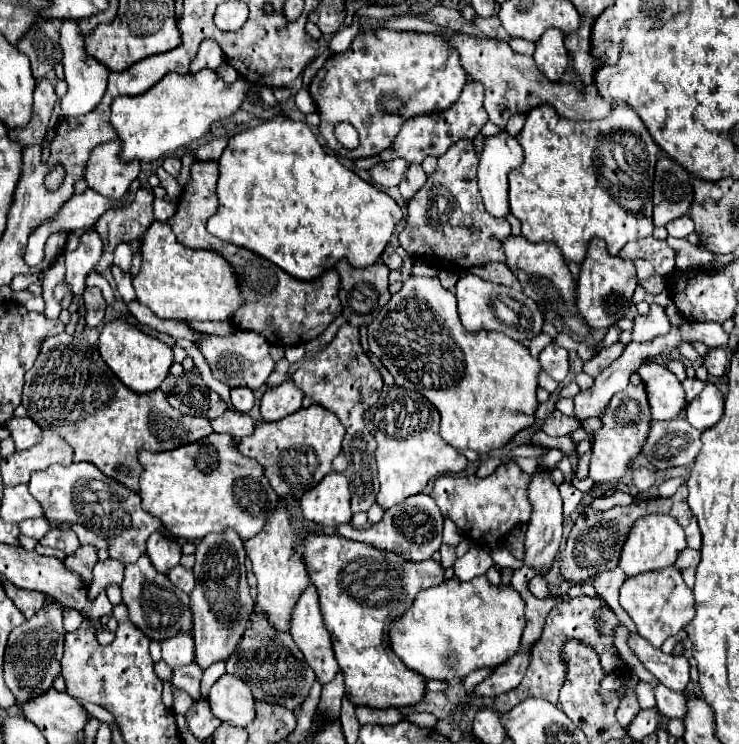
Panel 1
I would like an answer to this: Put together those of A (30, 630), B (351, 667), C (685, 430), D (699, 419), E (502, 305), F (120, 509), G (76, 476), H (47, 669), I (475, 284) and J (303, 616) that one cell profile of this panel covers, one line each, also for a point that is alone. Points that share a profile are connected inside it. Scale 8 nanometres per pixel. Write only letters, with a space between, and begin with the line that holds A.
A H
B
C
D
E I
F G
J

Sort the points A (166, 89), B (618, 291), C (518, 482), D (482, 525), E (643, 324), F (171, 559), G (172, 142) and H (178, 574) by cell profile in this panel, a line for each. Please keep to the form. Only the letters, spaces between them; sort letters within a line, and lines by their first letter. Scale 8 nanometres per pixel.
A G
B
C D
E
F
H

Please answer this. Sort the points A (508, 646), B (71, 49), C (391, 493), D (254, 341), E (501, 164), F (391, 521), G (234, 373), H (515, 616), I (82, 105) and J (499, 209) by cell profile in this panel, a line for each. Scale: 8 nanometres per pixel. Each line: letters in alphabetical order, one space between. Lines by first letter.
A H
B I
C
D G
E J
F

